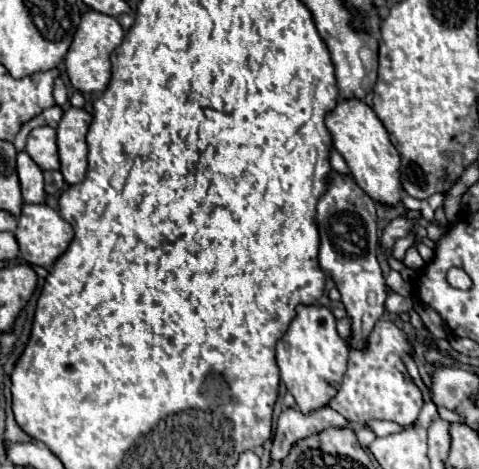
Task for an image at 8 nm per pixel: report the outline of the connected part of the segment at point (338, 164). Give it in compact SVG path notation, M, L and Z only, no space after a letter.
M332 151L330 163L332 163L332 169L334 169L338 175L348 175L348 177L350 177L350 169L348 169L346 161L342 159L342 155L340 155L338 151Z

